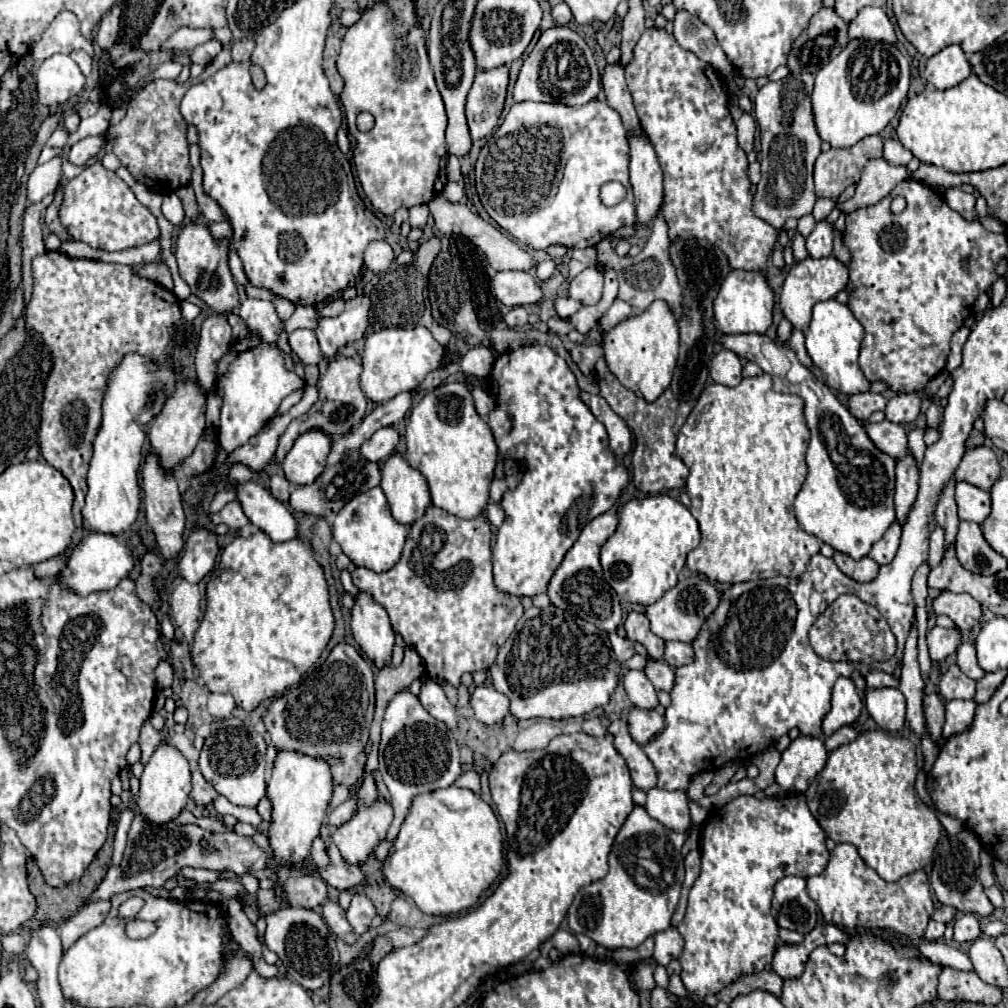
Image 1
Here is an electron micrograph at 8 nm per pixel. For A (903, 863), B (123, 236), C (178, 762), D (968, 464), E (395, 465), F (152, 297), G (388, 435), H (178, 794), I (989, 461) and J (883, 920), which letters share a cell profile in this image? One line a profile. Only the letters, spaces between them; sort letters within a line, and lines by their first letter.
A
B
C H
D I
E
F
G
J

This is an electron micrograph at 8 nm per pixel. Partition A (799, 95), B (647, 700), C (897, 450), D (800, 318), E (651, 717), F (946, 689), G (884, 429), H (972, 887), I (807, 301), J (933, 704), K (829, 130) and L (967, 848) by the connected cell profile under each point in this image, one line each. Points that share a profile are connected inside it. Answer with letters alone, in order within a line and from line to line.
A
B
C G
D I
E
F
H L
J
K

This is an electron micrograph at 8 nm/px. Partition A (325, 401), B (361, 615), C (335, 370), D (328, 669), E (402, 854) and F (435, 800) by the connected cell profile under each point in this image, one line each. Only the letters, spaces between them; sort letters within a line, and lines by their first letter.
A C
B
D
E F

